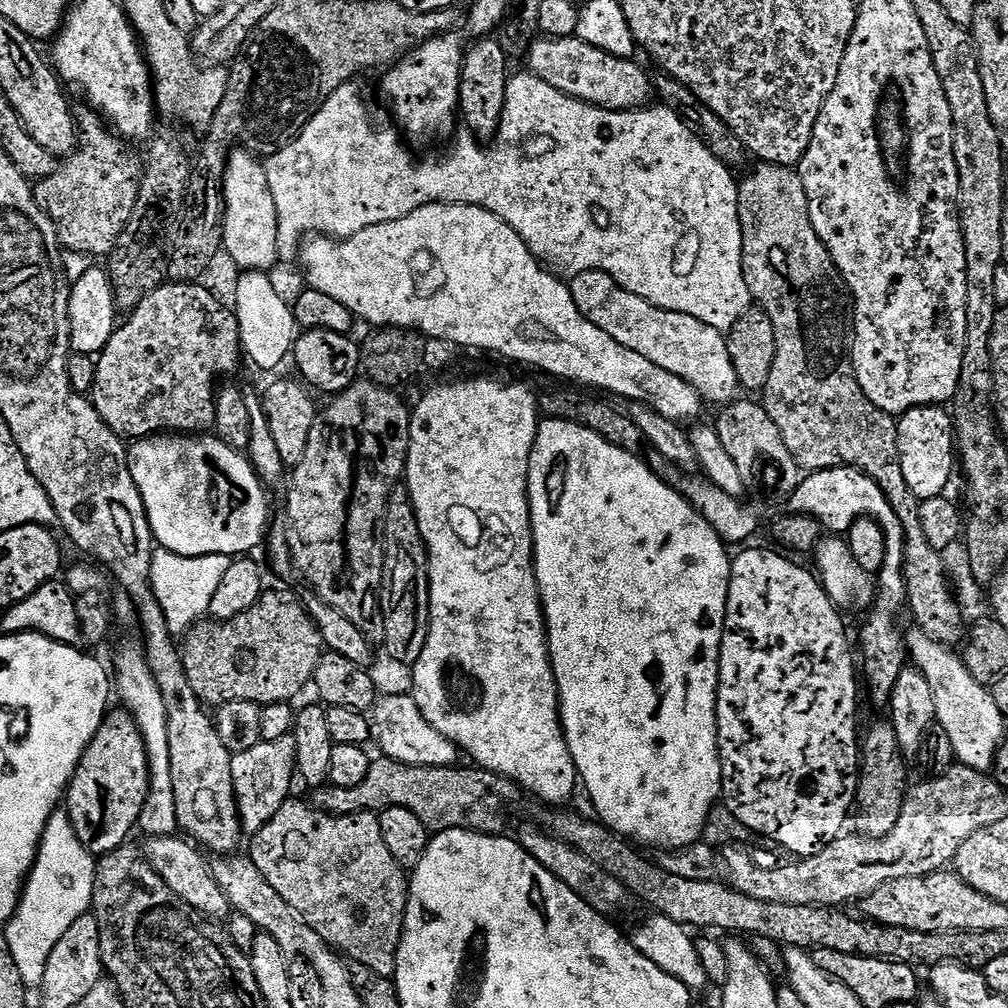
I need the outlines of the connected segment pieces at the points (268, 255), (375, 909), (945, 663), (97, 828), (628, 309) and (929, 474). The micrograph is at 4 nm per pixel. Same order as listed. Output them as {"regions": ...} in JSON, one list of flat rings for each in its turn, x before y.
{"regions":[[[236,150,224,165,223,251,244,272,268,272,278,264,278,218,267,167,253,153]],[[290,798,280,807,278,814,274,814,272,821,251,837,250,859,258,870,262,870,270,886,274,886,274,890,278,890,278,894,282,894,282,898,286,898,286,902,310,922,329,948,343,954,349,961,357,960,362,967,380,976,395,977,396,952,400,949,400,935,404,932,410,880,394,854,390,854,386,842,382,842,379,815,355,812,352,816,330,816,323,810,312,808]],[[935,642,907,645,911,663,926,678,934,694,935,723,939,731,950,738,952,755,963,767,979,772,993,771,996,755,1001,744,1005,743,1004,724,1006,718,998,710,991,691,983,688,966,670,963,659,956,656,951,647]],[[130,714,112,715,105,715,98,734,88,743,66,793,66,811,74,830,82,846,97,858,129,843,128,835,139,825,150,790,148,750,140,727]],[[583,272,571,277,570,287,581,314,594,322,598,330,606,330,614,342,626,346,626,350,634,350,634,354,642,354,642,358,650,358,654,366,662,366,662,370,693,384,700,399,709,405,727,406,737,399,736,391,740,392,742,387,725,333,706,326,706,322,698,322,698,318,690,318,690,314,667,312,646,302,646,298,638,298,638,294,630,294,630,290,604,272]],[[944,406,912,408,899,417,896,429,902,476,913,496,923,502,945,495,944,487,952,480,952,467,958,464,958,444,954,439,954,420,949,409]]]}

